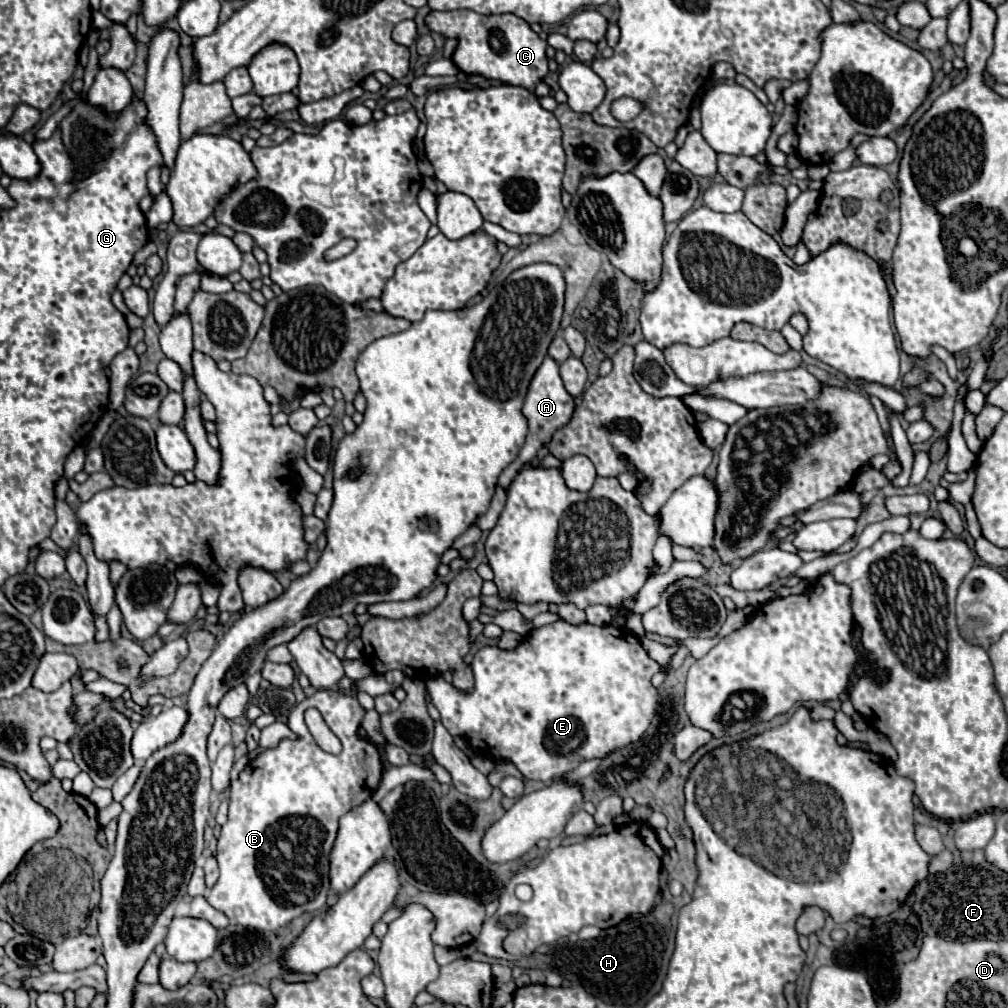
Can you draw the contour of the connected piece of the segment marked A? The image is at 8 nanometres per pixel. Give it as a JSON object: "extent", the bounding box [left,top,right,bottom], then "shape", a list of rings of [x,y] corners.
{"extent":[498,357,574,489],"shape":[[[546,357],[544,363],[542,363],[542,367],[536,371],[536,375],[534,375],[534,379],[532,379],[532,383],[530,383],[530,387],[528,387],[528,395],[526,395],[526,401],[524,401],[524,407],[522,407],[522,413],[524,413],[524,417],[528,419],[528,425],[530,425],[530,433],[528,433],[526,443],[524,443],[520,455],[516,457],[516,461],[510,463],[510,465],[502,471],[502,475],[500,475],[500,479],[498,479],[498,485],[500,485],[502,489],[508,489],[510,481],[514,479],[514,475],[518,473],[518,469],[520,469],[524,463],[532,461],[542,445],[548,445],[550,435],[552,435],[558,427],[562,427],[562,425],[566,425],[566,423],[570,421],[572,411],[574,411],[574,399],[572,399],[572,397],[568,395],[568,391],[564,389],[564,383],[562,383],[562,379],[560,379],[560,365],[558,365],[554,359]]]}

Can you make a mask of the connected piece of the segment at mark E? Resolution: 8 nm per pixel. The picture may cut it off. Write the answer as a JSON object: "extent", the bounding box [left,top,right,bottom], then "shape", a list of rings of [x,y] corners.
{"extent":[426,621,660,781],"shape":[[[556,621],[552,625],[544,625],[538,627],[534,631],[530,631],[520,643],[518,647],[504,651],[500,647],[482,647],[472,661],[472,671],[474,671],[474,691],[472,695],[464,695],[458,689],[454,689],[450,683],[446,683],[442,677],[432,677],[426,681],[426,689],[430,695],[432,705],[440,711],[442,715],[442,725],[448,729],[450,735],[458,735],[458,737],[466,737],[468,743],[472,745],[472,749],[482,755],[488,757],[492,761],[510,761],[516,765],[516,769],[526,777],[526,779],[534,779],[534,781],[552,781],[554,777],[578,767],[582,761],[588,759],[604,759],[608,757],[612,751],[624,749],[630,743],[636,743],[646,729],[650,727],[652,719],[658,715],[658,701],[660,701],[660,693],[658,689],[652,685],[652,677],[654,673],[660,671],[660,665],[650,659],[650,655],[642,649],[640,641],[624,627],[612,627],[612,625],[590,625],[590,623],[582,623],[582,625],[570,625],[566,621]]]}

